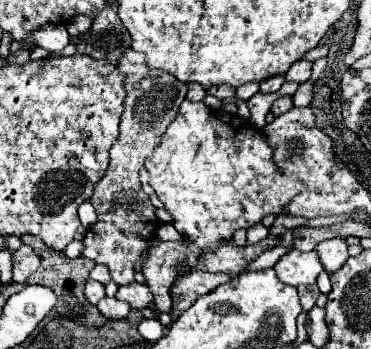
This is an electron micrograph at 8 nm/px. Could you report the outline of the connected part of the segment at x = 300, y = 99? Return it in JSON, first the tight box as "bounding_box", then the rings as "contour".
{"bounding_box":[293,83,313,107],"contour":[[[303,83],[297,93],[293,95],[293,107],[307,107],[309,101],[313,97],[313,89],[311,89],[311,83]]]}

